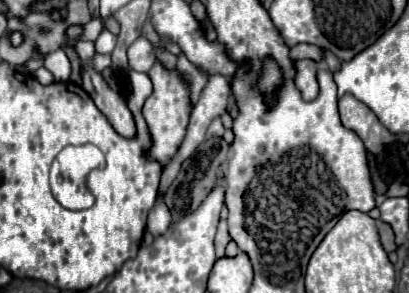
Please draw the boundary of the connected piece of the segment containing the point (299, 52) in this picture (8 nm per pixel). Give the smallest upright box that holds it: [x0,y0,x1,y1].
[289,43,323,61]

